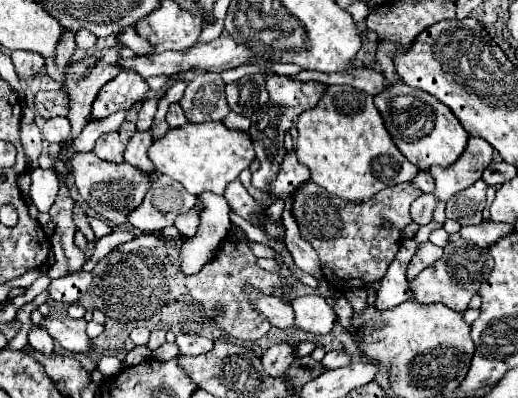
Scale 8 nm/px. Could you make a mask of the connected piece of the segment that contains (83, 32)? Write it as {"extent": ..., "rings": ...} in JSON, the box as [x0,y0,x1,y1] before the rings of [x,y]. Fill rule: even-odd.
{"extent":[76,29,96,49],"rings":[[[80,29],[80,31],[76,31],[76,45],[80,47],[80,49],[90,49],[90,47],[94,47],[94,43],[96,43],[96,35],[94,33],[90,33],[88,29]]]}

